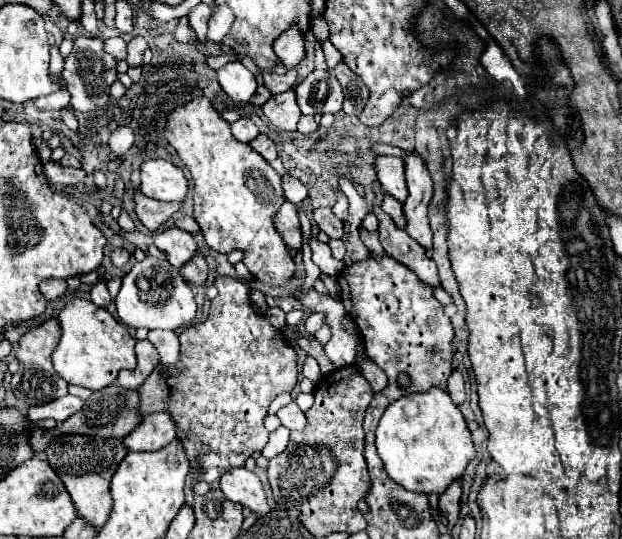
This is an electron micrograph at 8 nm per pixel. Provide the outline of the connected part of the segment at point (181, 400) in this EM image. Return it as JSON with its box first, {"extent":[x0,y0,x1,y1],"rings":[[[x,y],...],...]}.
{"extent":[137,276,297,482],"rings":[[[217,276],[217,278],[215,278],[215,286],[217,286],[217,290],[219,290],[219,296],[211,302],[211,314],[209,314],[209,318],[207,318],[205,322],[199,322],[199,324],[189,324],[187,328],[183,328],[183,330],[179,332],[179,340],[181,340],[181,358],[179,358],[179,362],[173,364],[171,368],[159,364],[159,366],[151,372],[149,380],[145,380],[145,384],[137,390],[137,392],[141,392],[141,412],[143,412],[143,416],[147,416],[147,414],[151,414],[151,412],[159,412],[159,410],[171,412],[171,416],[173,416],[175,422],[177,422],[177,438],[181,440],[181,444],[183,444],[183,448],[185,448],[185,452],[187,452],[187,456],[189,456],[189,460],[191,460],[191,468],[193,468],[193,466],[201,468],[203,472],[201,472],[199,480],[205,480],[205,482],[217,482],[227,468],[243,466],[245,460],[247,460],[253,452],[261,452],[261,450],[265,448],[267,436],[269,436],[269,432],[267,432],[265,426],[263,426],[263,420],[265,420],[265,416],[267,416],[267,408],[269,408],[271,400],[273,400],[277,394],[289,392],[289,390],[293,390],[295,384],[297,384],[297,354],[295,354],[293,346],[285,340],[285,334],[283,334],[281,330],[277,330],[275,326],[271,326],[265,316],[261,316],[261,314],[257,314],[257,312],[253,310],[251,302],[249,302],[249,288],[247,288],[239,278],[231,278],[231,276]]]}

